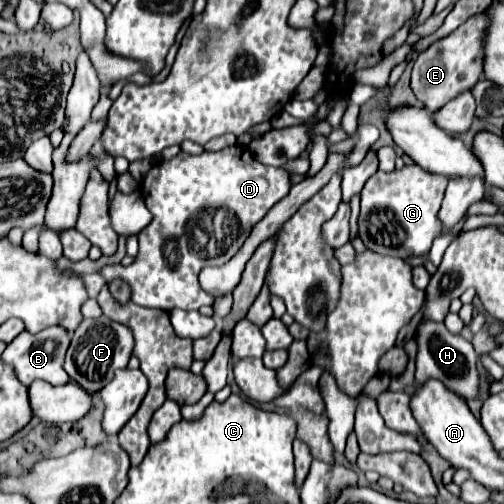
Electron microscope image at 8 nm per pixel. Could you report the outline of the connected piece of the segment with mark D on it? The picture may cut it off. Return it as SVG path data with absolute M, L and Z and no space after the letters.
M230 146L220 152L202 152L198 156L180 152L172 160L164 160L148 170L148 174L140 182L140 192L144 196L146 208L152 214L152 222L138 235L139 251L136 262L132 266L122 266L122 270L98 270L106 282L120 278L130 286L132 302L144 308L160 308L160 310L198 310L202 306L210 306L214 298L208 298L198 284L198 274L206 266L222 266L228 262L236 250L244 244L252 226L260 222L266 212L280 202L290 190L288 172L274 166L264 166L246 146Z

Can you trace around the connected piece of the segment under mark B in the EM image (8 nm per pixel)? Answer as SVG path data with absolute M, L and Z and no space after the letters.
M52 326L38 334L30 334L28 330L24 330L22 334L18 334L16 340L8 344L8 348L2 354L2 360L14 366L20 382L24 382L26 386L30 386L34 380L46 380L52 386L60 386L70 380L64 370L64 356L68 346L70 346L70 334L62 326Z

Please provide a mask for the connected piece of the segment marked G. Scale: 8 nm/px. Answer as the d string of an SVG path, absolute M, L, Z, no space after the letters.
M418 164L404 166L402 170L382 172L378 170L362 188L360 200L360 238L378 254L410 258L430 252L436 236L442 232L438 210L444 198L446 178L442 174L430 174Z

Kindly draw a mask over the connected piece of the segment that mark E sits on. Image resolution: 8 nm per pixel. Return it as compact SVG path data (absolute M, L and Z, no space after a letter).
M478 14L468 18L460 28L442 40L436 40L428 50L424 50L414 60L412 70L412 90L416 98L426 106L430 114L436 114L446 102L458 94L470 90L482 76L482 38L486 34L486 16Z

